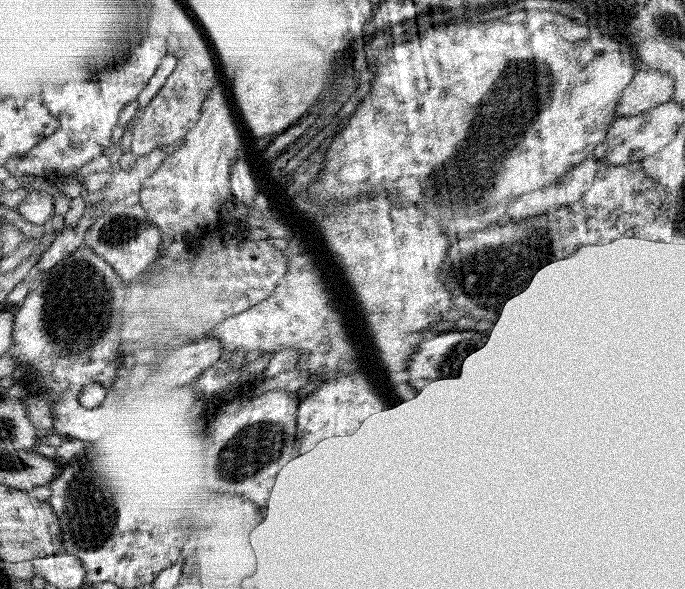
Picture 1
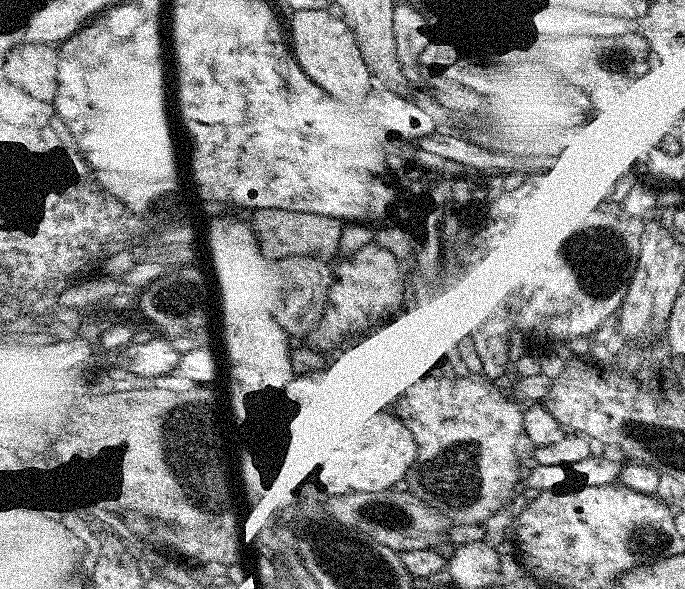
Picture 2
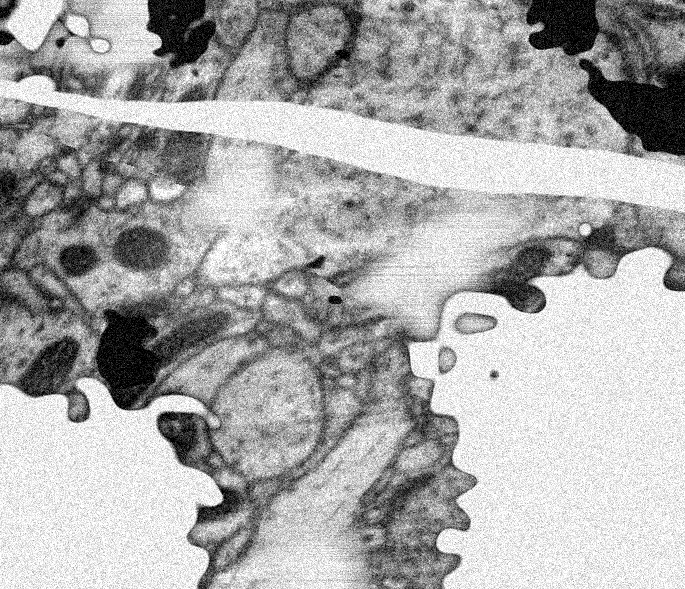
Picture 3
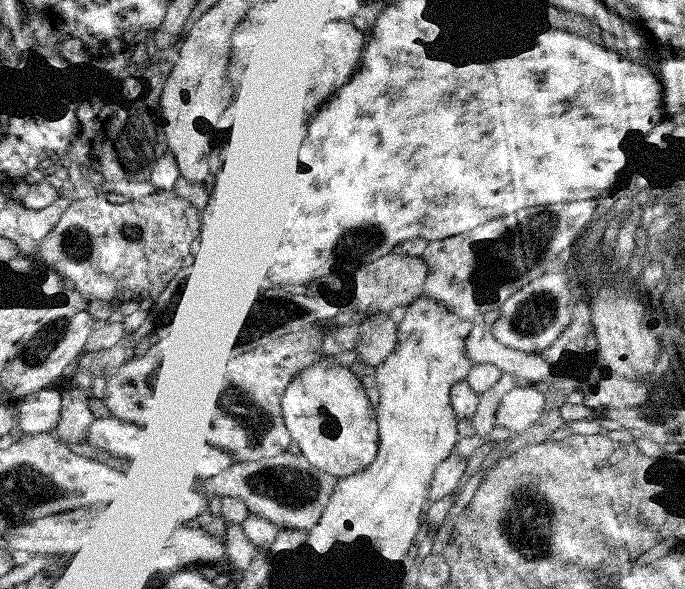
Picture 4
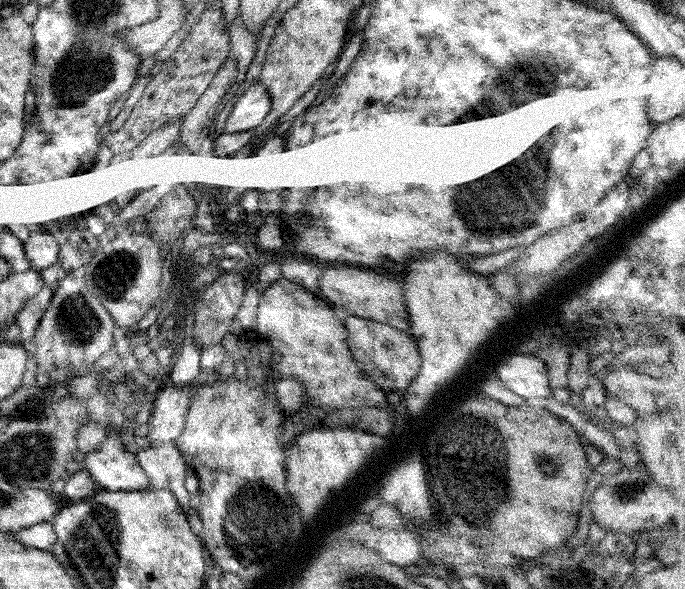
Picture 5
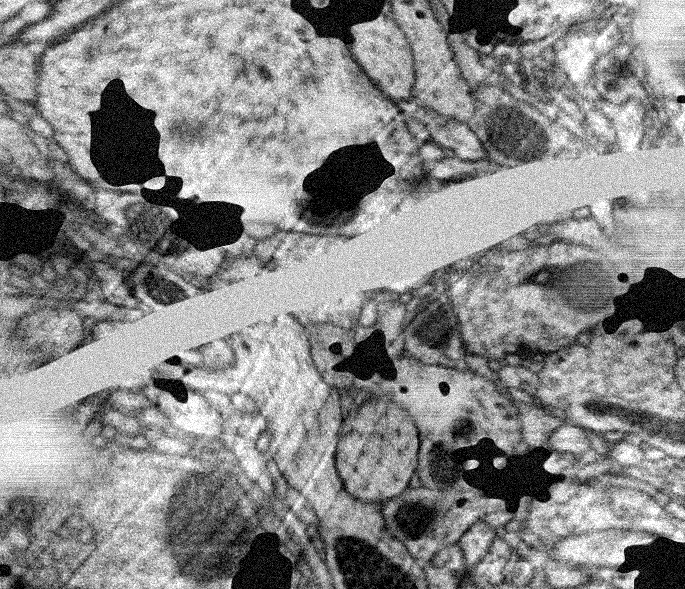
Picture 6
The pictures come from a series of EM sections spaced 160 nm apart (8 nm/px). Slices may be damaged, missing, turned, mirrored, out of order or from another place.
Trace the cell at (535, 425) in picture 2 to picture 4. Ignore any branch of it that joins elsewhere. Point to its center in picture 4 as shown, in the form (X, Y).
(74, 416)

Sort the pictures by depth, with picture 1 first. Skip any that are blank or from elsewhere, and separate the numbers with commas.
1, 5, 2, 6, 4, 3

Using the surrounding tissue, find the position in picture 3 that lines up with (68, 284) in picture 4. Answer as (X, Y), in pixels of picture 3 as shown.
(62, 304)

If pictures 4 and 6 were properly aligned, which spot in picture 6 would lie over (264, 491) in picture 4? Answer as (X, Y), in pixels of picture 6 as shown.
(451, 508)

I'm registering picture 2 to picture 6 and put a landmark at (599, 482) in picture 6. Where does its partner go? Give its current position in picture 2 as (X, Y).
(615, 506)

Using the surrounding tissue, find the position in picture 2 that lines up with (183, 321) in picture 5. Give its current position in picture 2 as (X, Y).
(510, 332)

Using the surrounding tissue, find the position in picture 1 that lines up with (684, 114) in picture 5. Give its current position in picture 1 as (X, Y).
(661, 106)

